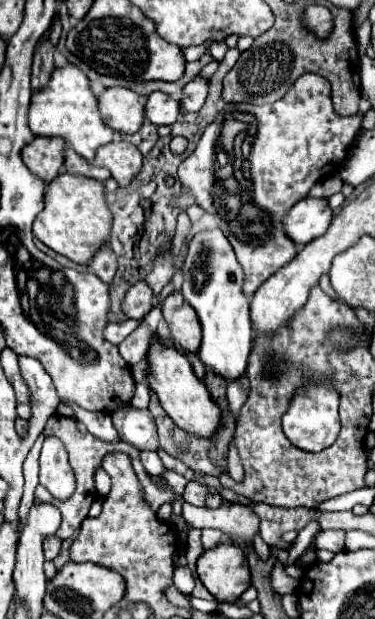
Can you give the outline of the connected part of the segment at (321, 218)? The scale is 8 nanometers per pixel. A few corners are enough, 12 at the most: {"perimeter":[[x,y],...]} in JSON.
{"perimeter":[[303,198],[283,214],[283,232],[295,244],[325,234],[327,200]]}

